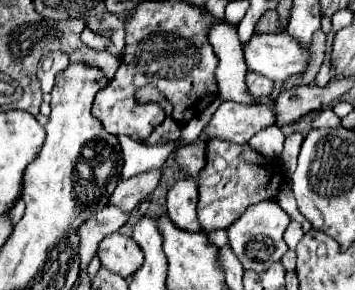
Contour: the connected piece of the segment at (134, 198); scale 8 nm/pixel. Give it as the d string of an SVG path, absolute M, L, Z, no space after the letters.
M159 169L119 181L117 189L109 197L109 205L123 209L125 213L131 213L157 187L157 181L159 181Z

